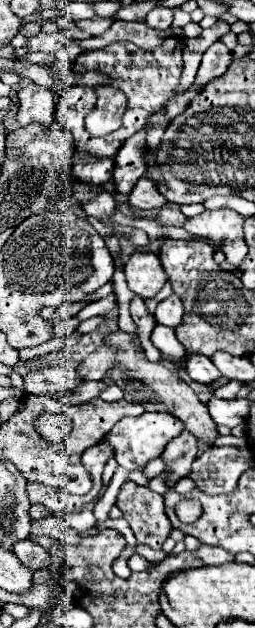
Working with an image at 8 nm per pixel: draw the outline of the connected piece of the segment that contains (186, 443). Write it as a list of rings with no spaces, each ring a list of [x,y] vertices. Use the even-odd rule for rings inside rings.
[[[183,430],[175,440],[171,440],[171,444],[167,444],[161,458],[165,462],[165,470],[169,470],[165,482],[171,488],[191,474],[191,464],[197,458],[197,438]]]

